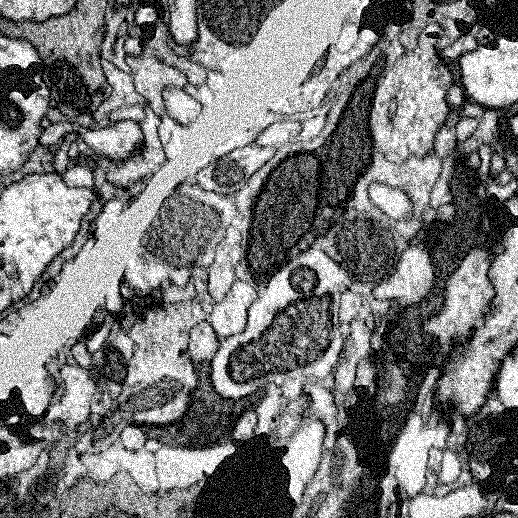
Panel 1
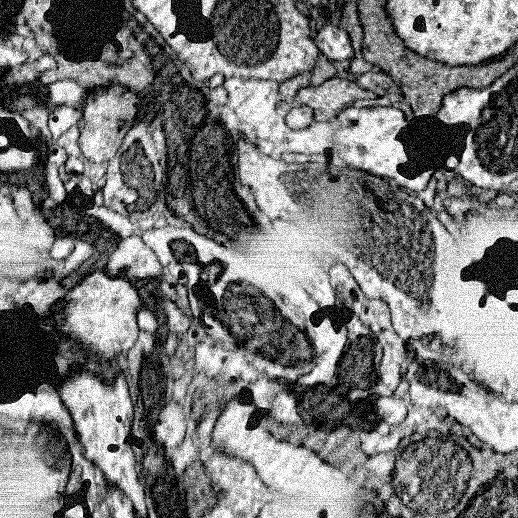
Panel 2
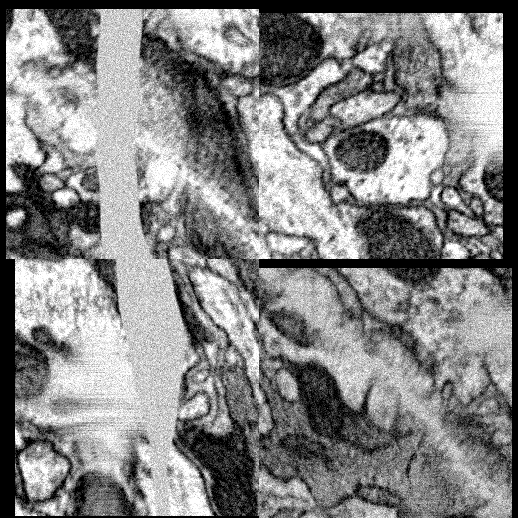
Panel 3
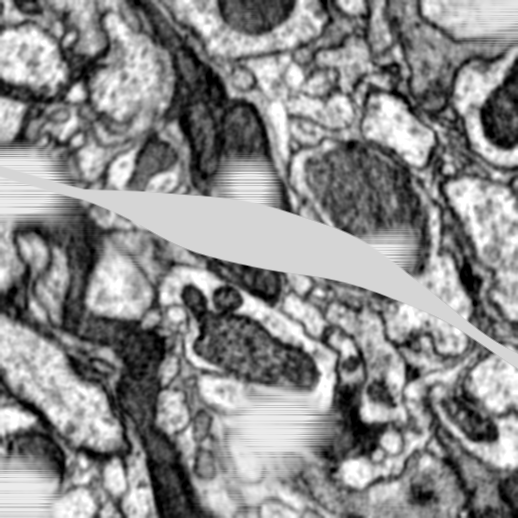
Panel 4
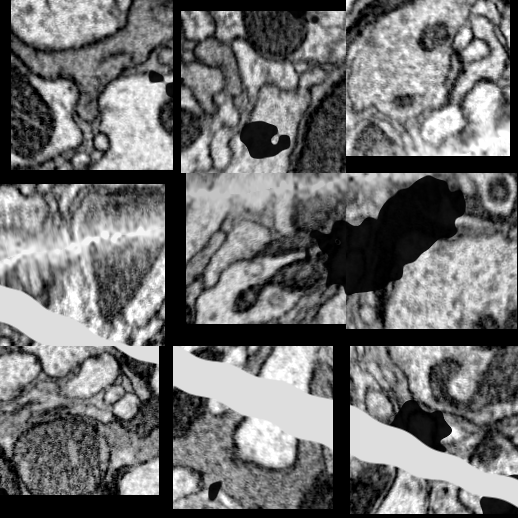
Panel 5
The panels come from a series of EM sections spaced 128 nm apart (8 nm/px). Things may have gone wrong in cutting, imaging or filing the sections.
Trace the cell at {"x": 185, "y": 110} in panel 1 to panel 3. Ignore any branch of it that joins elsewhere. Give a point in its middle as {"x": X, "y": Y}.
{"x": 318, "y": 133}

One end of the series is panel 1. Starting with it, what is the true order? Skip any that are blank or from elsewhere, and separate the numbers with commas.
1, 4, 2, 5, 3

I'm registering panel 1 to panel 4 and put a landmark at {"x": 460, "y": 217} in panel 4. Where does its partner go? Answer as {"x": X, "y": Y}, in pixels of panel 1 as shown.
{"x": 53, "y": 222}

